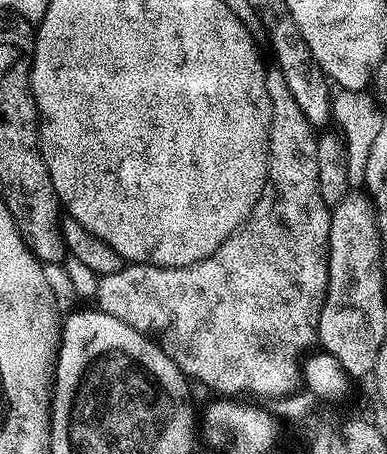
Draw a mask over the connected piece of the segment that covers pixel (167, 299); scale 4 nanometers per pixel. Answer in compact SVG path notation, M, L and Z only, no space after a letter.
M278 68L267 70L267 91L269 92L269 100L271 101L271 123L269 124L269 148L267 149L267 179L265 180L265 188L261 192L261 200L257 200L257 204L253 208L253 212L247 218L246 222L233 231L221 244L221 248L217 248L217 252L213 252L205 260L201 260L197 264L189 264L188 266L144 266L142 264L127 264L122 270L113 272L112 274L104 274L99 278L99 283L95 289L93 299L94 305L100 310L104 310L109 316L117 316L117 320L125 320L125 324L129 324L129 328L137 328L137 332L146 334L155 339L159 343L159 347L167 353L177 364L177 368L187 375L188 379L200 382L203 386L208 386L211 390L216 390L219 396L241 396L237 394L265 394L269 400L284 398L285 395L291 394L294 390L300 389L301 386L301 359L316 345L317 335L319 333L319 321L321 320L321 308L323 302L327 299L327 285L329 284L329 264L327 263L327 241L329 240L329 224L331 223L331 210L325 204L325 200L321 200L321 191L317 188L317 130L316 127L309 124L309 120L305 120L305 112L301 112L301 107L297 105L297 100L293 100L293 92L289 92L289 84L285 84L285 76L281 76Z

